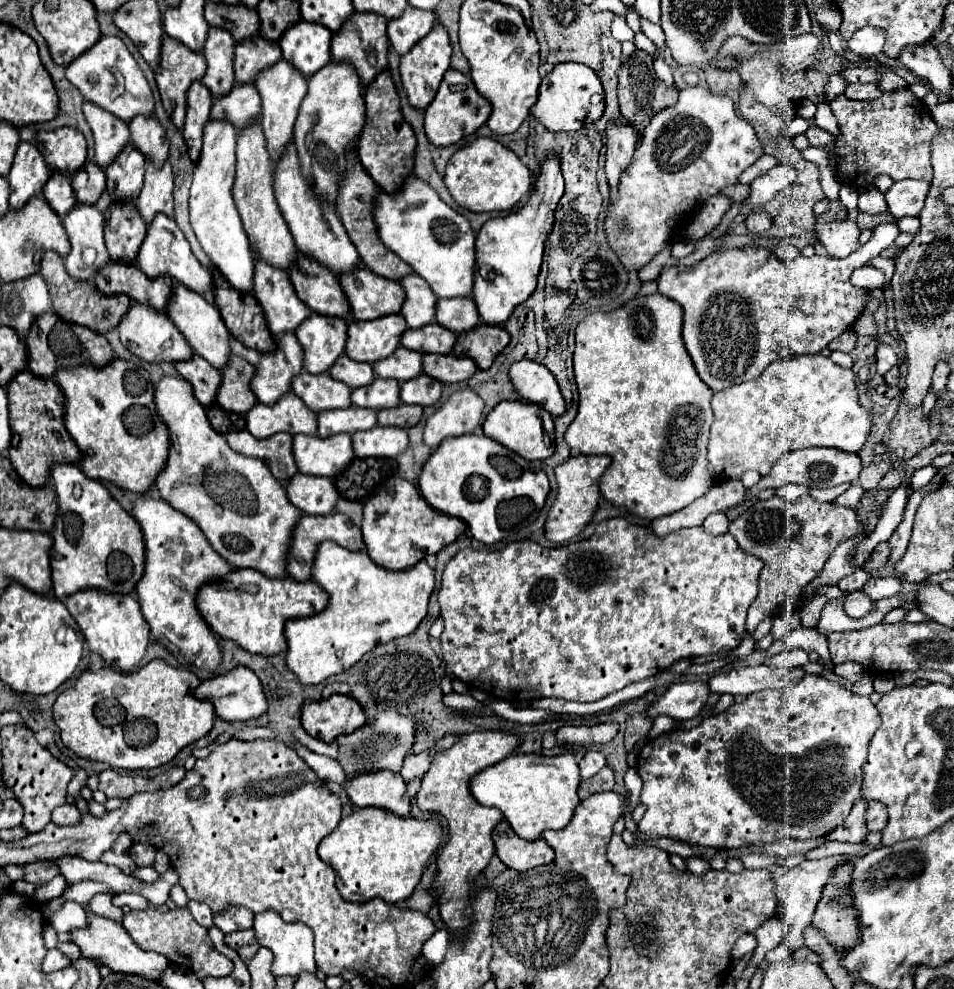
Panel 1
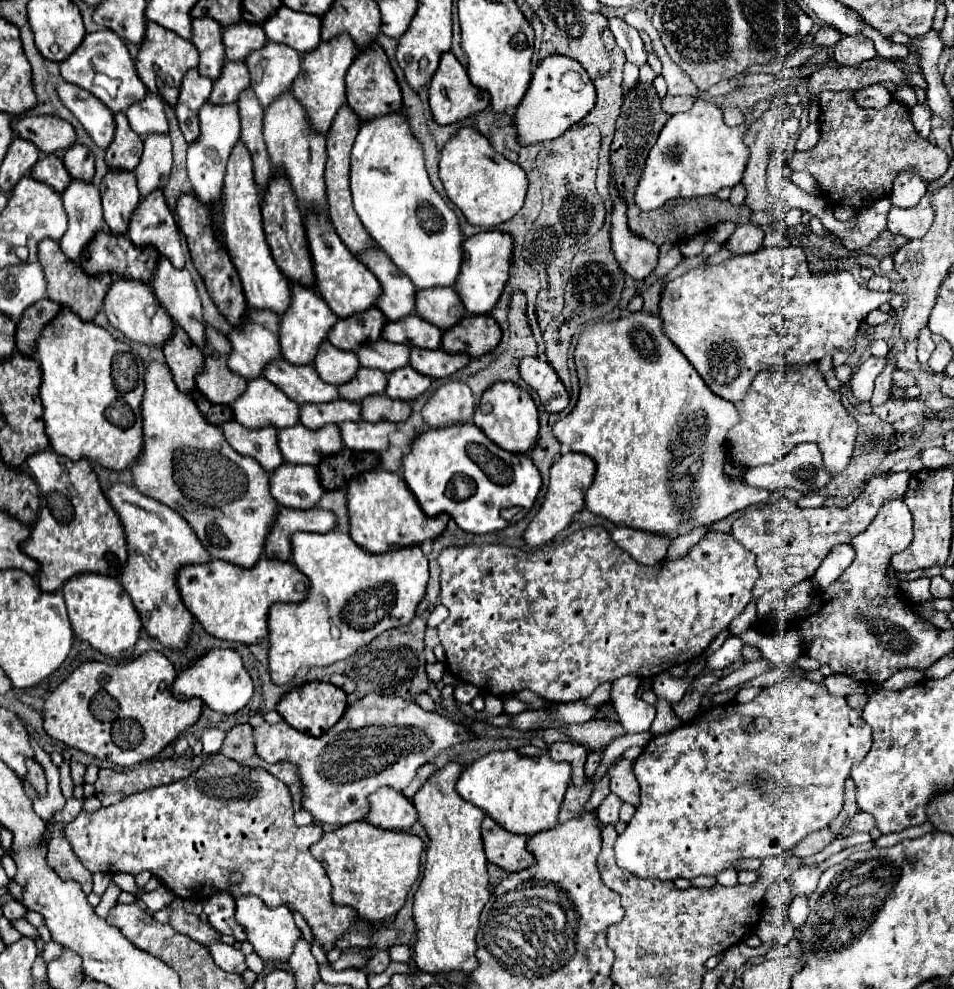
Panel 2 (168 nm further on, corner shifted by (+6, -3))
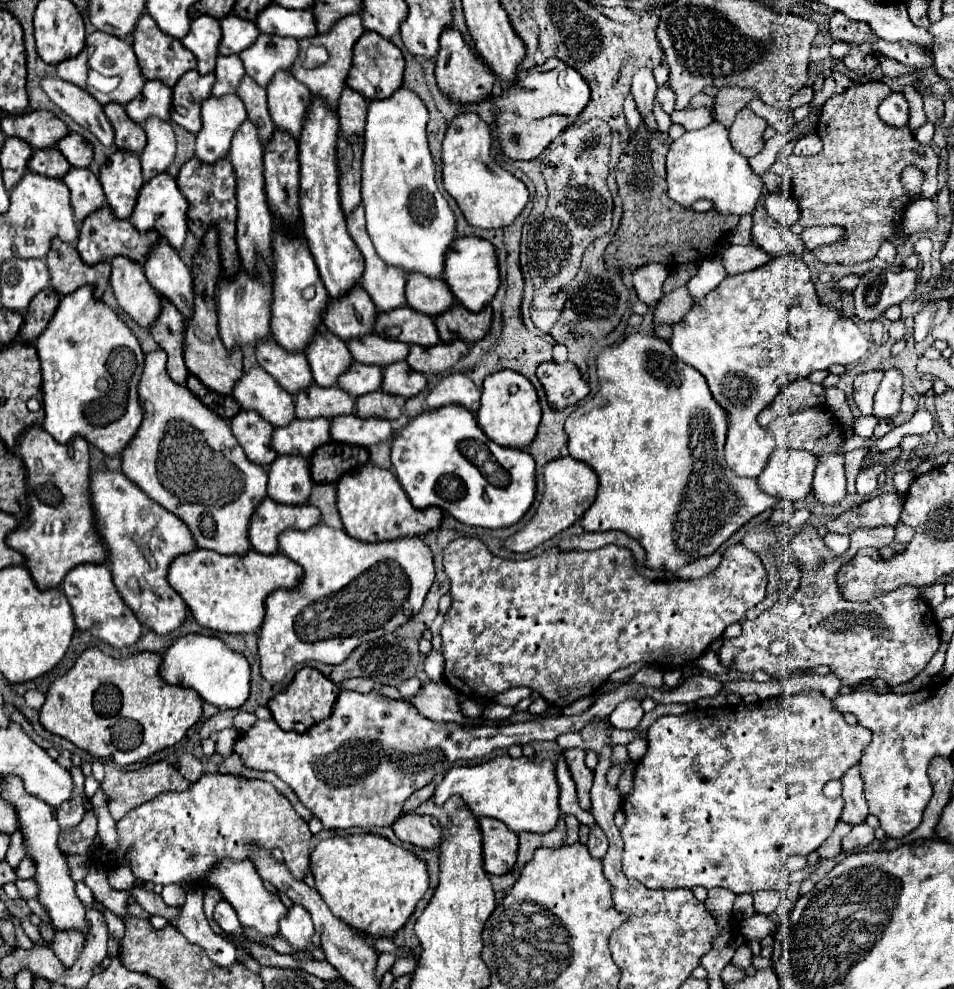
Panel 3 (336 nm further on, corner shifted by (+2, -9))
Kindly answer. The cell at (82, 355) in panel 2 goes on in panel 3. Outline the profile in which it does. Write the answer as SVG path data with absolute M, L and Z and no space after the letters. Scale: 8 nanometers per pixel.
M82 286L64 296L44 334L34 342L42 364L42 392L44 392L44 430L60 444L74 438L84 438L106 456L120 456L136 436L142 424L142 406L138 404L138 384L144 368L144 354L130 328L104 302L92 296L92 286Z

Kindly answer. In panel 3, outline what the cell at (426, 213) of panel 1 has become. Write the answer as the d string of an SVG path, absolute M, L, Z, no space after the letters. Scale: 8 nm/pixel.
M400 88L386 100L372 100L368 104L368 118L364 128L364 154L362 154L362 206L366 212L368 234L374 242L378 256L402 268L406 274L424 274L428 278L444 276L444 260L452 240L456 238L456 218L446 198L438 192L434 180L434 162L426 140L428 110L422 100L408 88Z

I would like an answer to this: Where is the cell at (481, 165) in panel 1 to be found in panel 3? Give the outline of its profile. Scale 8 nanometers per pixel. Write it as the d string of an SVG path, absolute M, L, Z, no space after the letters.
M464 114L448 124L442 144L442 178L446 192L458 202L466 222L476 228L504 228L512 224L528 202L528 188L506 172L490 154L490 126L476 114Z

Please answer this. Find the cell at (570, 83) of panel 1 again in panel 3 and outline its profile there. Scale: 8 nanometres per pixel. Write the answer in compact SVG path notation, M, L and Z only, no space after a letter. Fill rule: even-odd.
M548 58L542 66L534 66L524 78L518 78L496 104L496 134L502 146L502 152L512 160L534 160L542 150L568 126L576 122L580 112L590 102L590 88L580 72L568 68L558 58ZM548 116L558 120L540 122Z

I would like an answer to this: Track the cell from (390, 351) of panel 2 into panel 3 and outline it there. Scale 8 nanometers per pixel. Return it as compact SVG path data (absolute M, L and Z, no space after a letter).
M370 334L360 340L350 340L348 348L356 362L372 364L372 366L380 366L380 368L406 360L406 356L410 352L408 344L402 344L396 340L386 340L386 338L380 338L378 334Z

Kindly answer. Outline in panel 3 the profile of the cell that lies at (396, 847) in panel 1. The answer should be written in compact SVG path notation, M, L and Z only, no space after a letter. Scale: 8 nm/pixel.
M350 834L322 840L314 848L310 864L316 890L332 914L372 936L394 936L428 890L426 862L376 834Z

